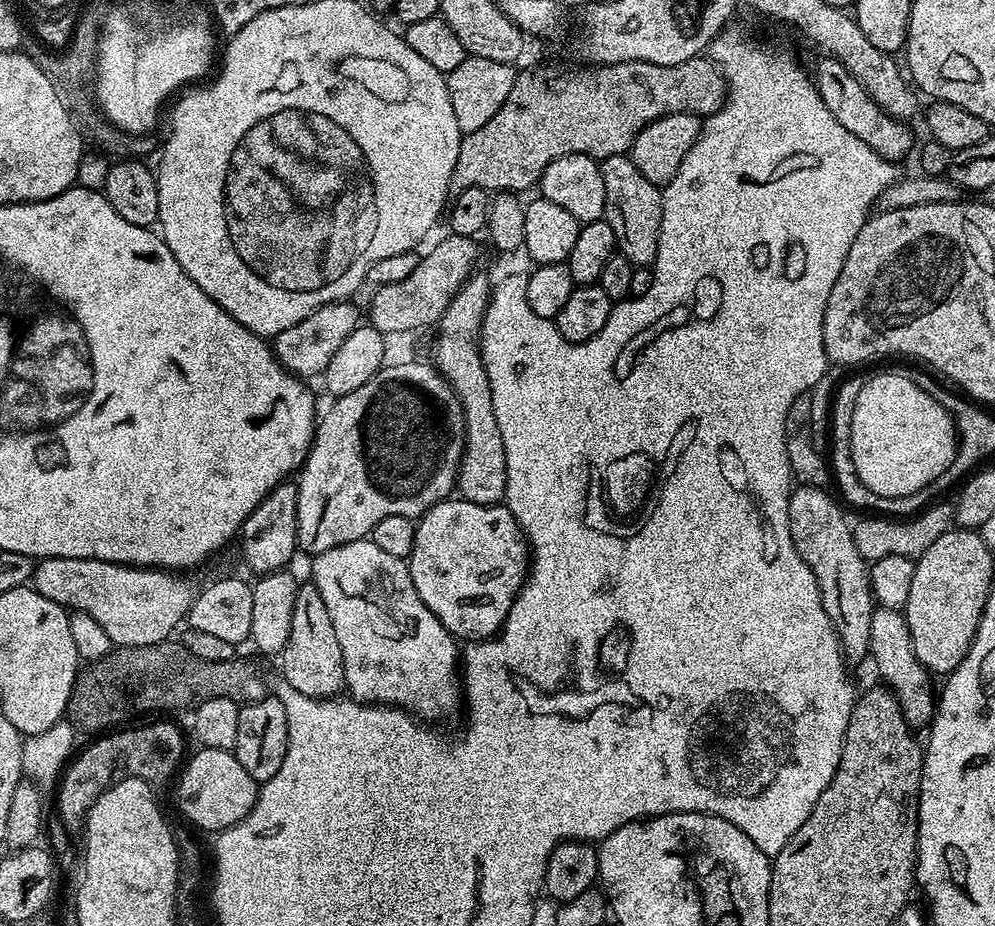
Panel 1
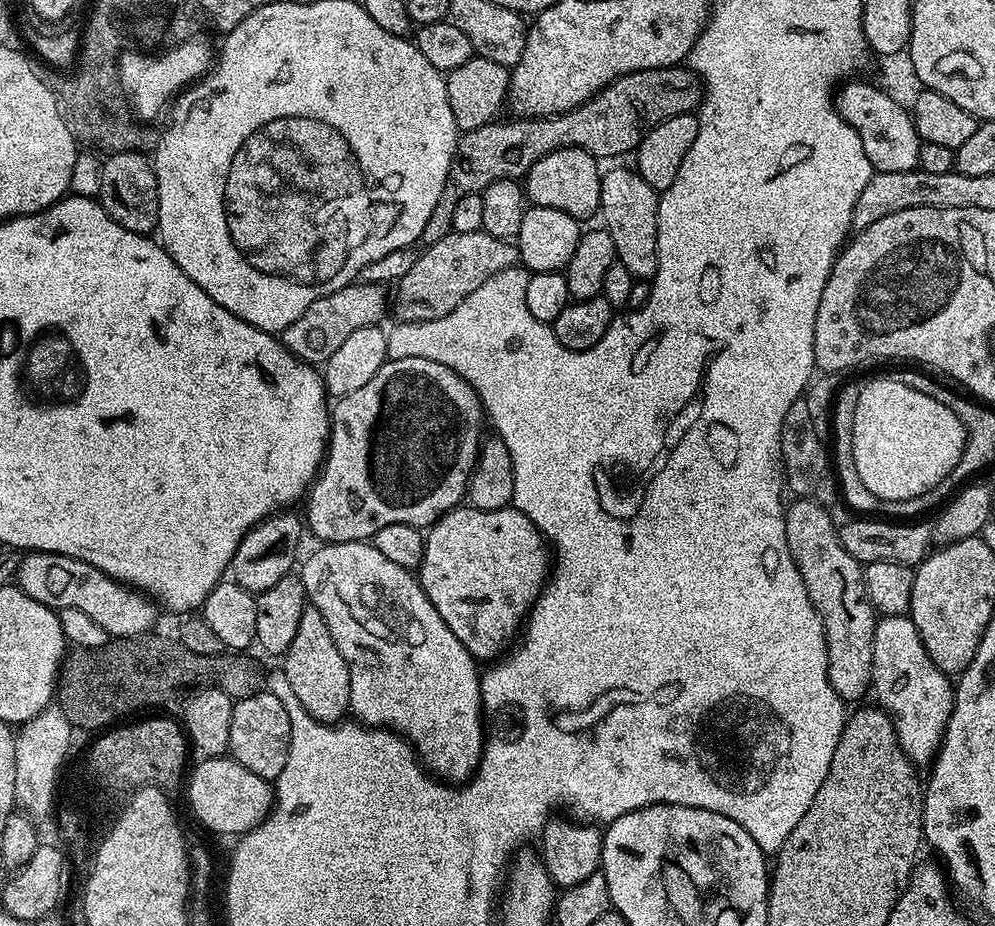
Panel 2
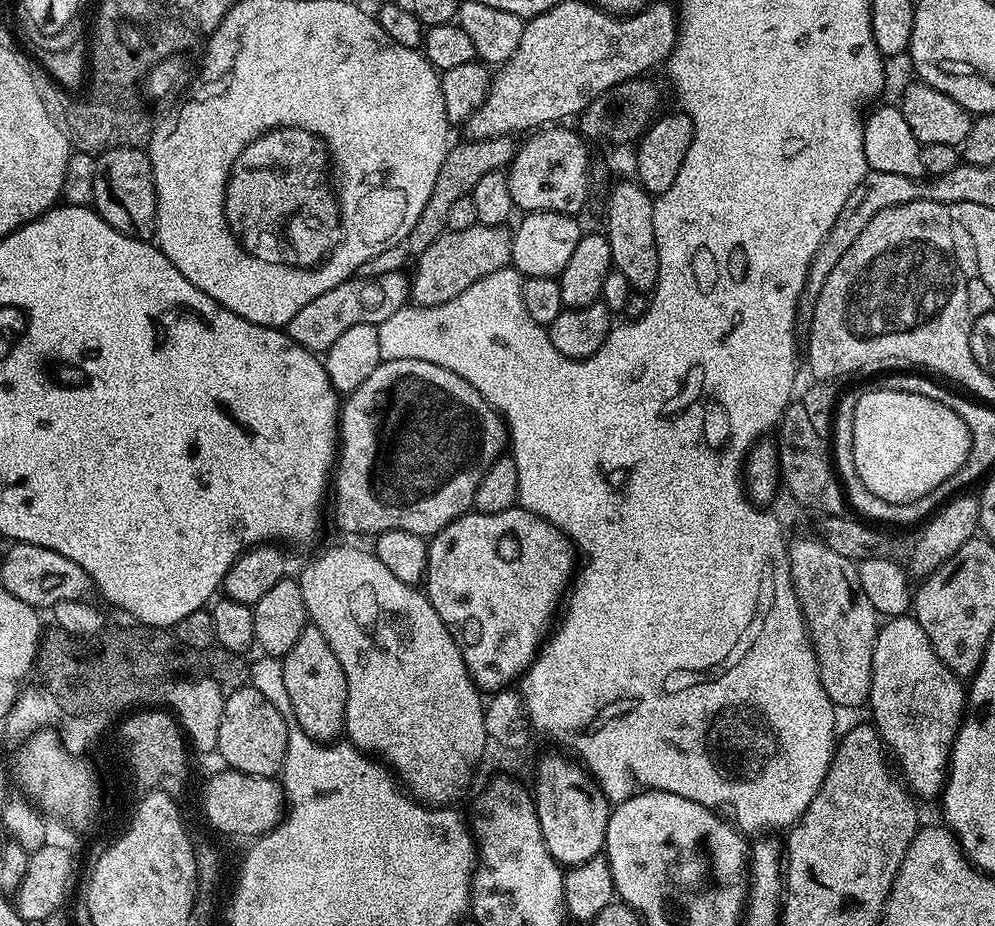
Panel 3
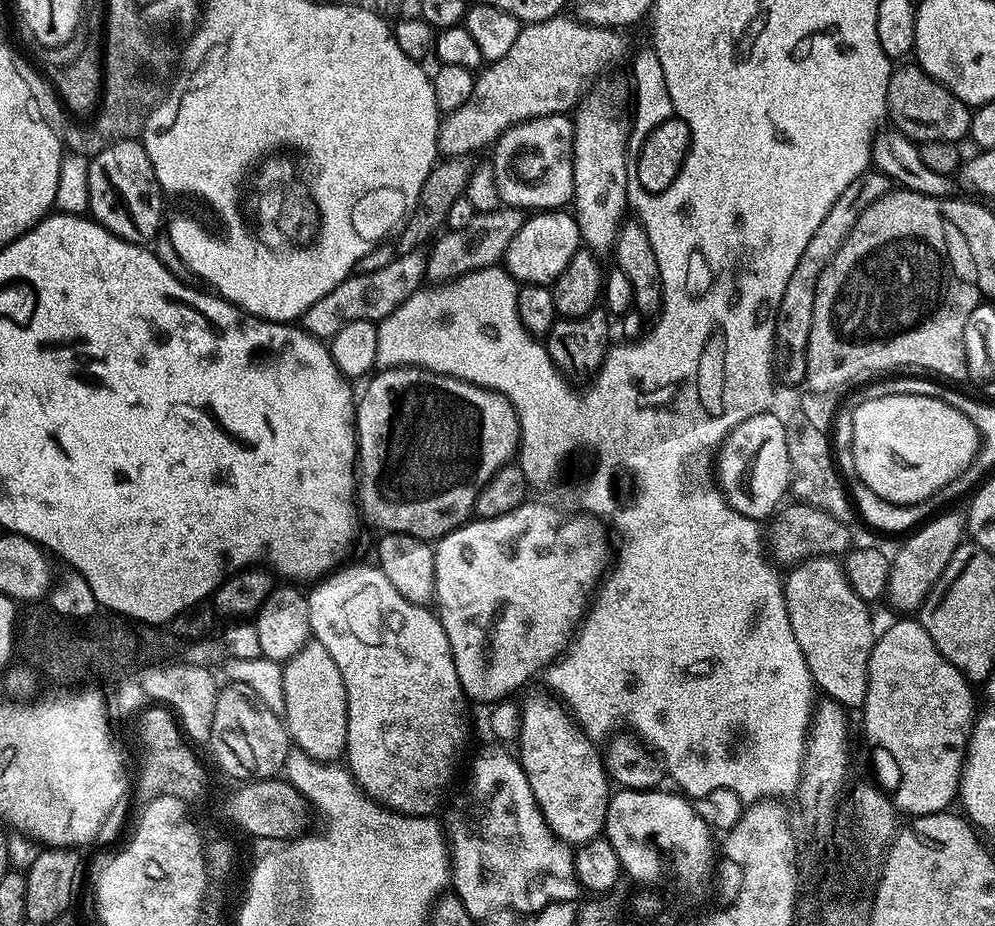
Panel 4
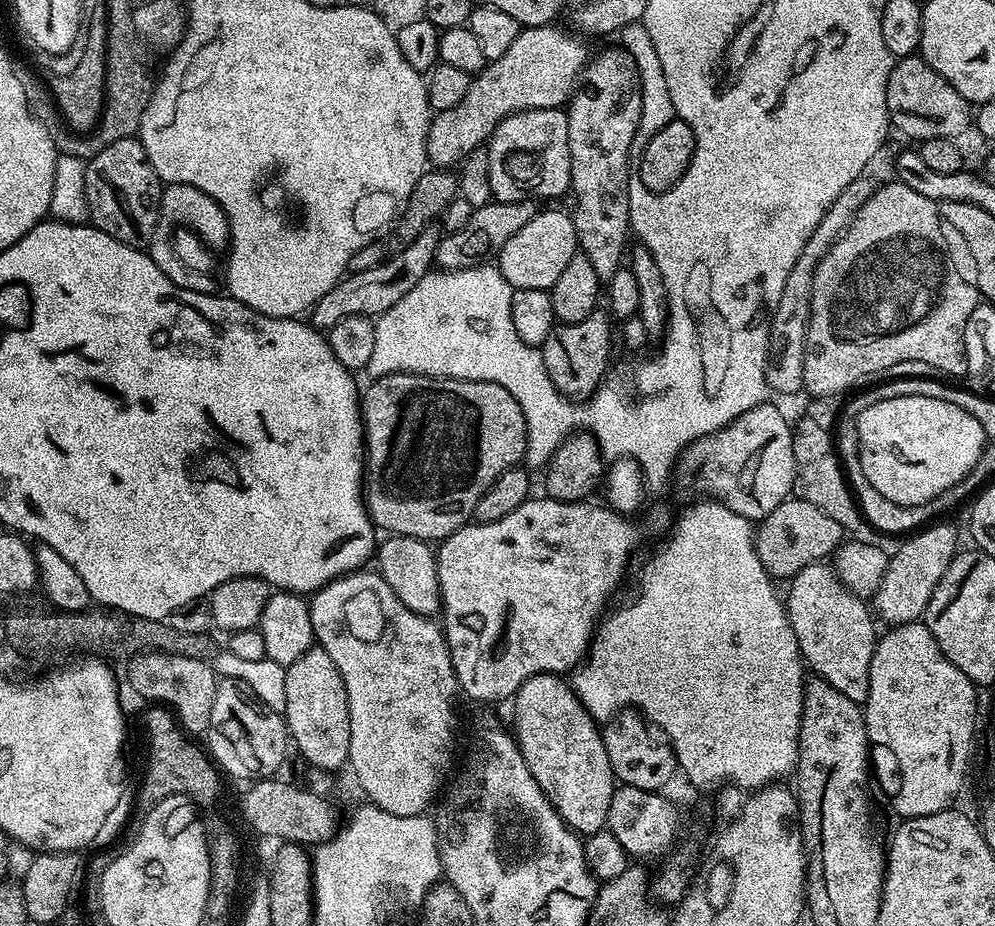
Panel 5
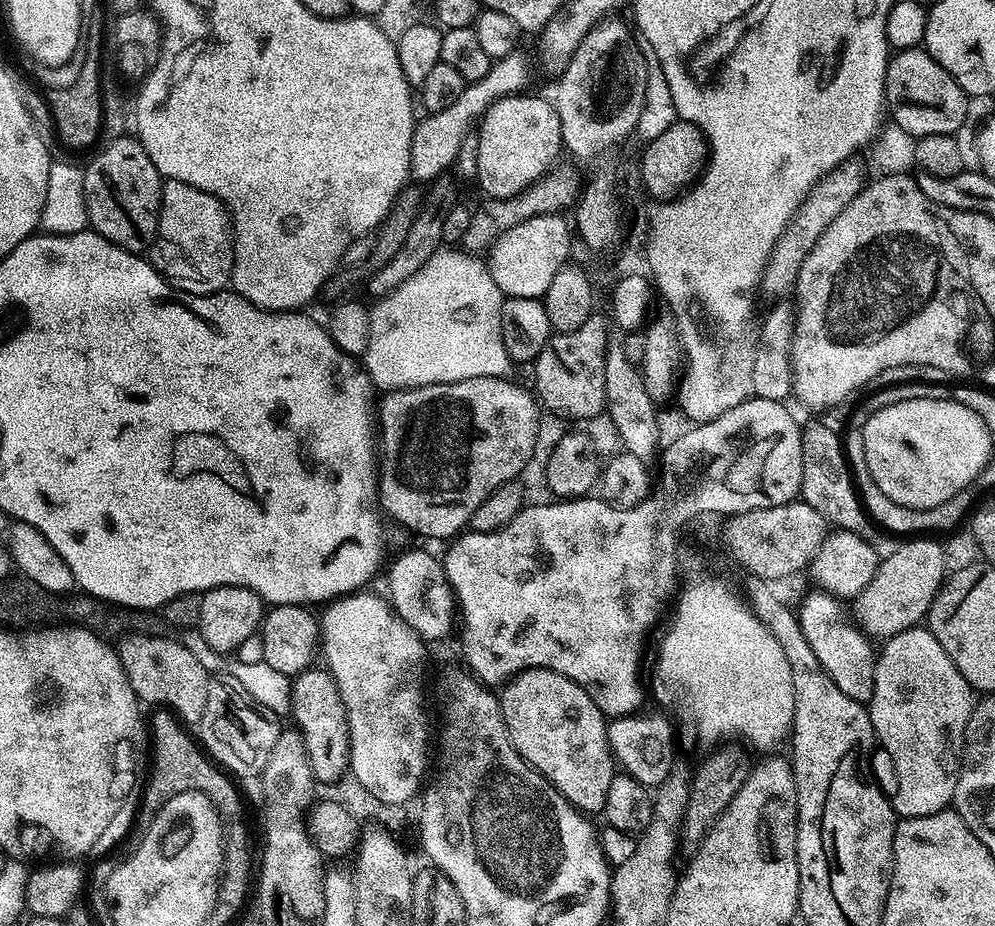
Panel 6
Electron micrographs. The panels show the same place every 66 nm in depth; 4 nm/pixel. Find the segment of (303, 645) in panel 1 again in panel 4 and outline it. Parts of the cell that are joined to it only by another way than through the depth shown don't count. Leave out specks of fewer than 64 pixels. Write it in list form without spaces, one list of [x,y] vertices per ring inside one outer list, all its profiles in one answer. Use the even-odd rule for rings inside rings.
[[[309,638],[294,658],[283,661],[282,667],[282,719],[295,747],[297,744],[303,755],[313,756],[315,760],[339,761],[348,747],[348,699],[342,670],[330,658],[326,646],[314,638]]]

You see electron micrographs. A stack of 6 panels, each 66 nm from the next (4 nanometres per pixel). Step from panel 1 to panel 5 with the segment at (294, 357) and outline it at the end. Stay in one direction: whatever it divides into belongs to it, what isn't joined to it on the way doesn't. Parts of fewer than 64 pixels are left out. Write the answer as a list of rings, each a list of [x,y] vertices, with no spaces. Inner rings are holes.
[[[429,226],[422,230],[422,234],[418,234],[418,238],[414,238],[414,242],[403,245],[397,256],[389,255],[377,268],[345,275],[344,279],[335,284],[327,294],[318,298],[318,302],[312,305],[310,309],[312,327],[317,330],[327,330],[333,328],[338,322],[342,322],[342,318],[351,316],[375,318],[386,310],[390,310],[390,306],[394,306],[399,300],[406,298],[406,294],[410,294],[410,290],[414,290],[414,286],[418,286],[418,282],[422,282],[422,278],[428,272],[433,271],[436,264],[436,251],[441,239],[441,229]]]

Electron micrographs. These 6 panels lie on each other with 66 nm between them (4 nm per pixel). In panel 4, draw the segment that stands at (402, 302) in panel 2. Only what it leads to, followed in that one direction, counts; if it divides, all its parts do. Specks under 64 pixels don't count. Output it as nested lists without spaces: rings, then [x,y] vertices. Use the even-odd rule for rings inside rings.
[[[501,206],[492,212],[481,212],[473,216],[470,222],[466,222],[466,226],[445,231],[431,245],[432,253],[427,253],[427,279],[432,282],[449,282],[457,280],[459,276],[499,265],[525,219],[525,213],[521,209]]]

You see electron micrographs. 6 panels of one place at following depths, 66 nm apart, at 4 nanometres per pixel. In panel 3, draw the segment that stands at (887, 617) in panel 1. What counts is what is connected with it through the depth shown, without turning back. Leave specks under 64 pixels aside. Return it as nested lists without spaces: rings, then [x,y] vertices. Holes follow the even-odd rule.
[[[915,615],[893,616],[879,625],[872,659],[872,689],[868,695],[868,704],[872,708],[871,723],[884,740],[887,751],[895,759],[897,756],[904,767],[902,776],[907,787],[920,798],[939,797],[944,791],[944,782],[948,779],[952,744],[956,741],[960,721],[966,715],[966,688],[961,677],[955,676],[942,662],[942,658],[938,658],[934,646],[930,646],[930,638],[926,638],[926,630],[922,630]]]

